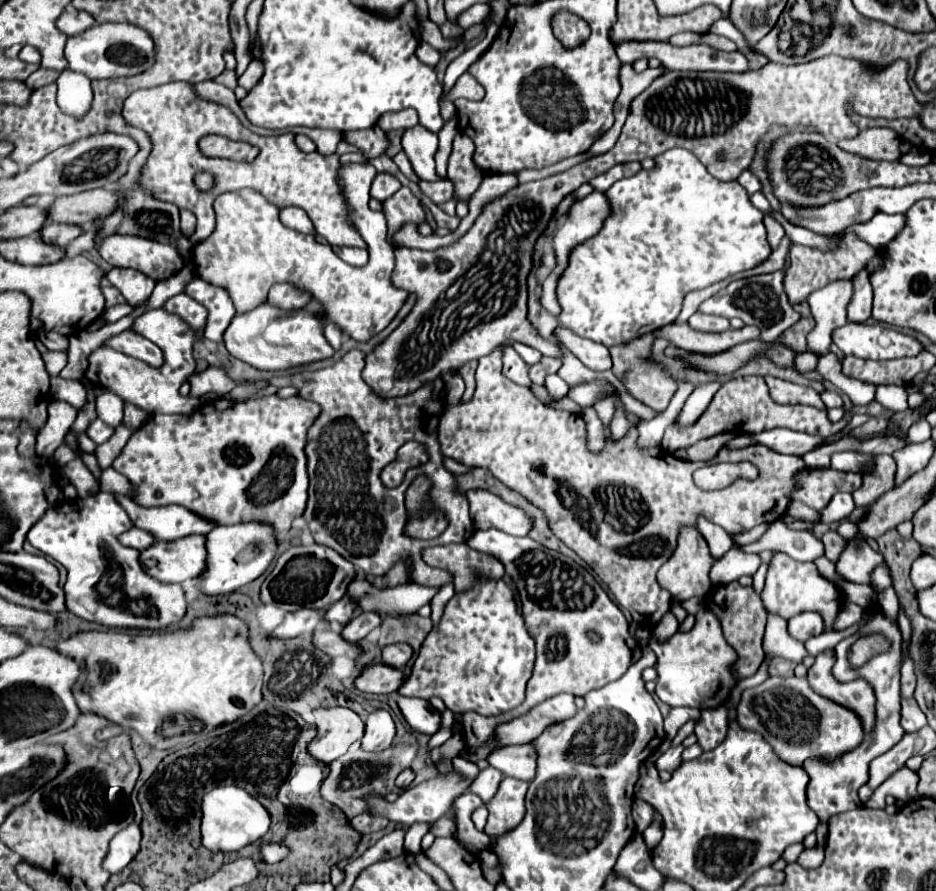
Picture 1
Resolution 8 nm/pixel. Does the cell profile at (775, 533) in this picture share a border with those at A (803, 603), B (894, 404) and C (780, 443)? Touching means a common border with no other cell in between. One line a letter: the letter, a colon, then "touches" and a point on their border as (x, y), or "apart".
A: touches (793, 558)
B: apart
C: apart

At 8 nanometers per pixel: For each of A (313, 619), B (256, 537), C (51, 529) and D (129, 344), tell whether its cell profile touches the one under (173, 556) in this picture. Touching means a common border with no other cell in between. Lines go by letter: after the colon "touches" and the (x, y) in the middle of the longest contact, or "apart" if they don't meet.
A: apart
B: touches (206, 557)
C: touches (151, 576)
D: apart

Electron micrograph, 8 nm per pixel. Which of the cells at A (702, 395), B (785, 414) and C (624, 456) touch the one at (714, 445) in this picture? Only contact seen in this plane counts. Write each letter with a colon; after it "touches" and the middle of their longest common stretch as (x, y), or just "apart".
A: apart
B: touches (702, 439)
C: touches (696, 460)

